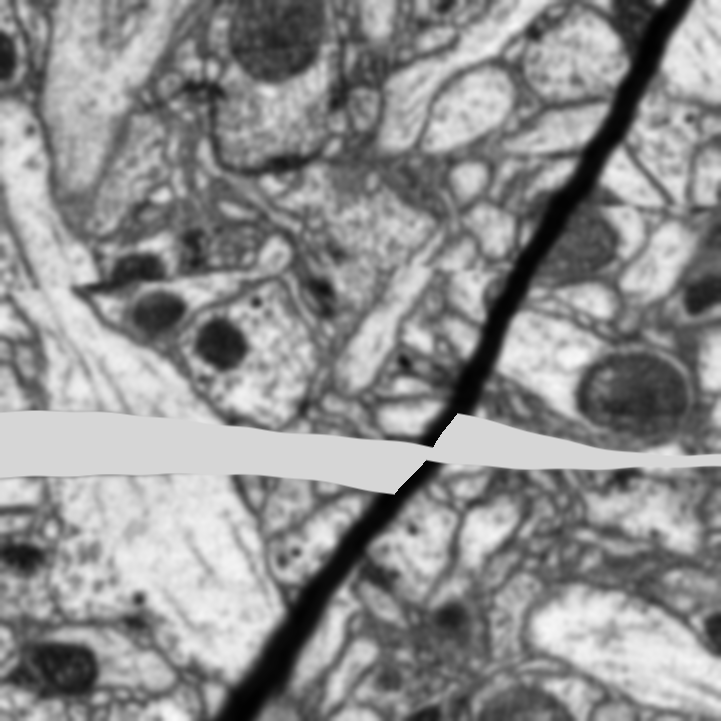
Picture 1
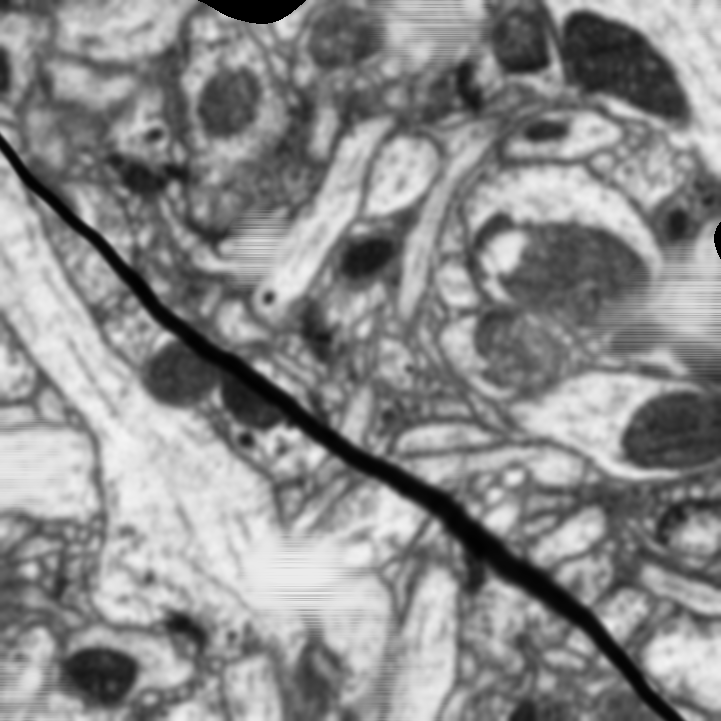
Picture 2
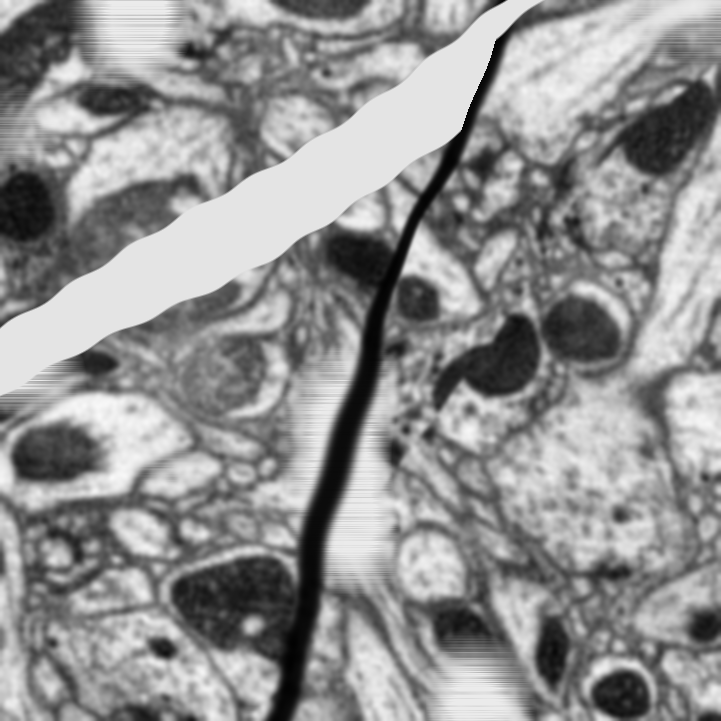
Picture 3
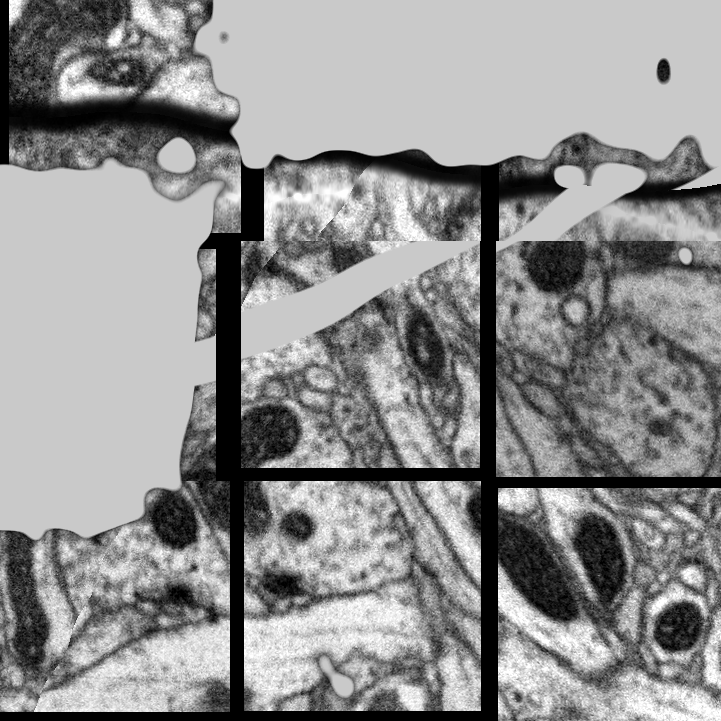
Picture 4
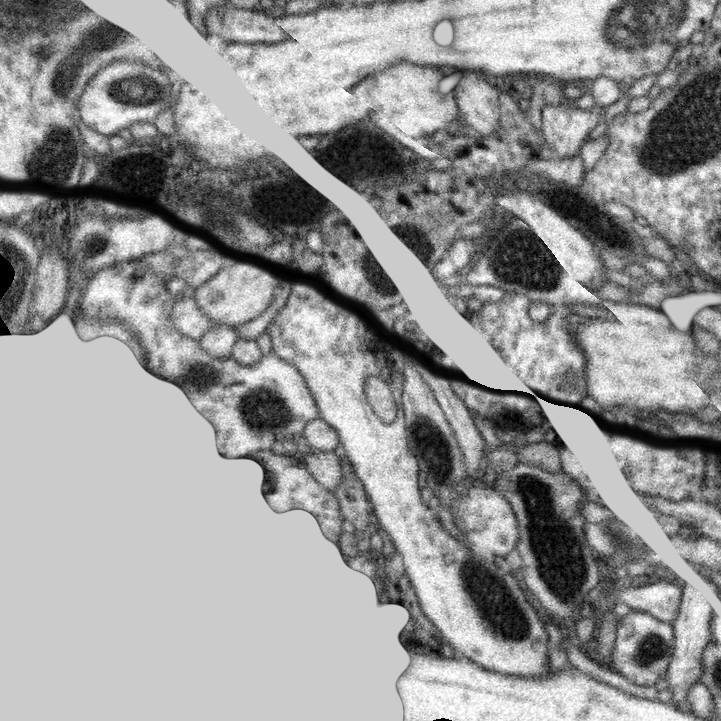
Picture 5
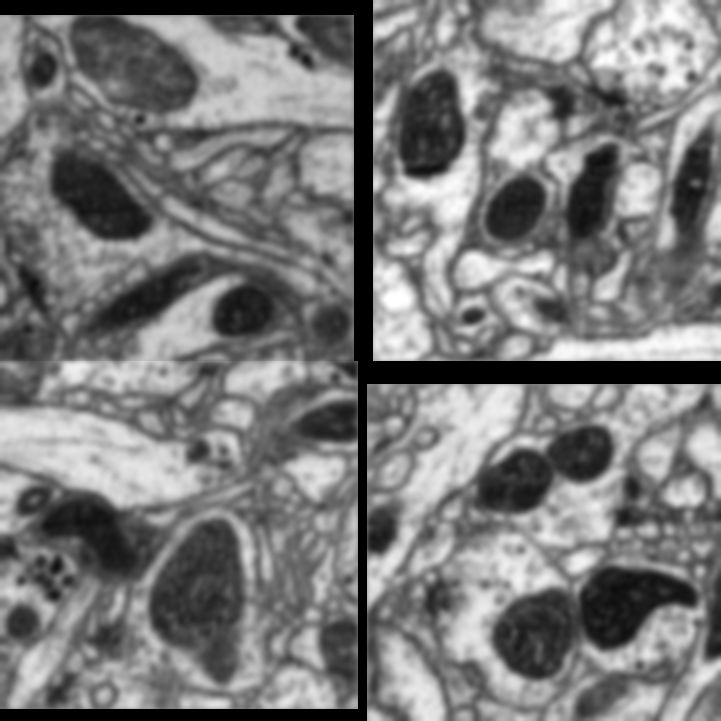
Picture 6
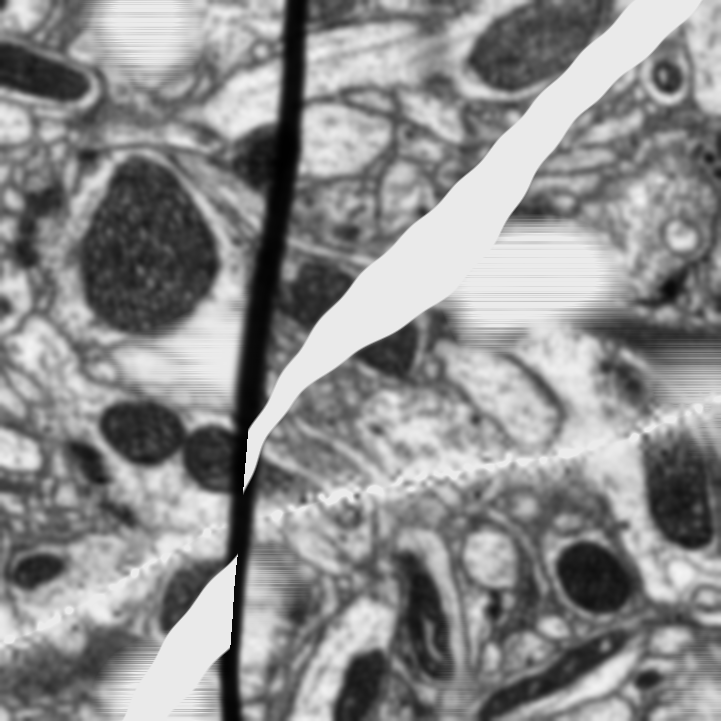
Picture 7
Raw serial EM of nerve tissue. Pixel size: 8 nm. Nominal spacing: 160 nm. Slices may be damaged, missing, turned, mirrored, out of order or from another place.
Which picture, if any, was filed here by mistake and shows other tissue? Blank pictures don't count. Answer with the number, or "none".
none

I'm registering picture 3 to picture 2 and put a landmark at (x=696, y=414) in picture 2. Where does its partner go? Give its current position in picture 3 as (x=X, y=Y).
(x=44, y=438)

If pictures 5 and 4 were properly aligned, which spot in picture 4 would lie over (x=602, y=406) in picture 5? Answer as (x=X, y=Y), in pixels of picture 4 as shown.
(x=608, y=338)

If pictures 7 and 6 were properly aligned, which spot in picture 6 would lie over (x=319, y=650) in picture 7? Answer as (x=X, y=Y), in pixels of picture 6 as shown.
(x=427, y=655)

